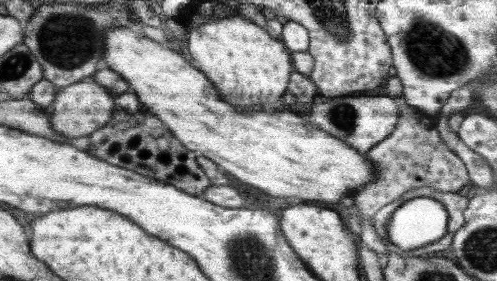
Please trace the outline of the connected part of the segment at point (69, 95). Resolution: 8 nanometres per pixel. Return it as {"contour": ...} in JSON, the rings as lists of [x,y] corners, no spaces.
{"contour":[[[92,79],[77,81],[72,85],[58,90],[55,100],[50,109],[50,126],[64,134],[66,138],[78,138],[89,136],[92,132],[100,129],[109,123],[113,117],[113,112],[117,110],[116,97],[110,93],[106,86]]]}

